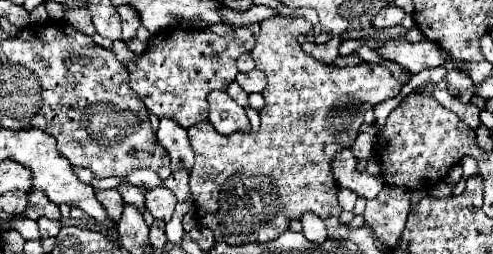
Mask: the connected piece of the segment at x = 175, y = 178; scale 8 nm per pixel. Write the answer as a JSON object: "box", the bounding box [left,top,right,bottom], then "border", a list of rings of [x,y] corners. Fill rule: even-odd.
{"box":[161,168,191,202],"border":[[[179,168],[179,172],[173,172],[167,180],[163,180],[161,186],[173,190],[173,194],[177,196],[179,202],[191,198],[191,192],[189,192],[189,174],[183,172],[183,168]]]}

